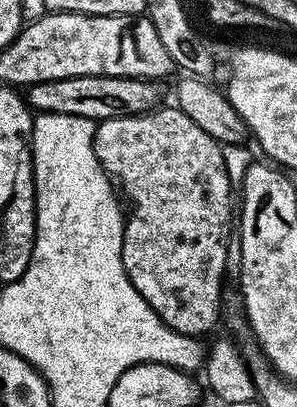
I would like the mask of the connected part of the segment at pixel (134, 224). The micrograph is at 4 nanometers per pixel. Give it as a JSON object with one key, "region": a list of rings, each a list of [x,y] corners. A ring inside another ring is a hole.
{"region":[[[158,107],[152,109],[150,113],[140,113],[139,115],[131,115],[130,117],[112,117],[111,119],[100,122],[100,124],[97,125],[97,130],[93,136],[93,150],[99,159],[99,163],[103,166],[103,168],[105,168],[105,170],[114,171],[113,169],[117,169],[118,178],[116,177],[116,180],[119,182],[119,185],[119,180],[121,180],[122,186],[120,185],[120,188],[123,190],[123,193],[123,188],[125,188],[125,193],[129,196],[130,203],[133,204],[133,210],[128,210],[125,218],[125,230],[123,231],[123,267],[127,271],[127,275],[131,279],[131,283],[135,287],[135,291],[139,291],[139,295],[143,295],[143,299],[147,299],[147,303],[151,306],[151,308],[153,308],[155,315],[159,315],[159,319],[163,319],[163,323],[167,323],[167,327],[171,327],[175,331],[179,331],[188,337],[201,337],[202,335],[205,335],[205,332],[207,332],[213,324],[216,323],[217,317],[219,321],[219,318],[223,313],[223,288],[221,289],[221,284],[225,281],[225,264],[229,261],[229,224],[231,224],[232,221],[234,224],[235,221],[235,187],[231,182],[229,182],[227,167],[225,166],[226,150],[223,148],[221,142],[216,141],[211,135],[207,135],[207,131],[203,131],[203,127],[198,127],[198,125],[191,119],[187,119],[187,115],[183,115],[183,111],[181,109],[176,107],[170,107],[170,109],[165,108],[166,107]]]}

